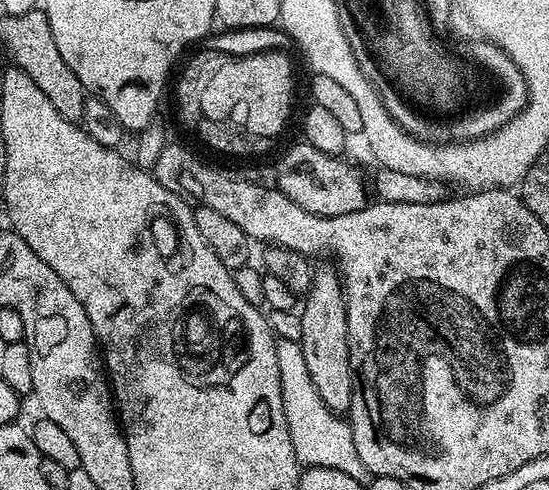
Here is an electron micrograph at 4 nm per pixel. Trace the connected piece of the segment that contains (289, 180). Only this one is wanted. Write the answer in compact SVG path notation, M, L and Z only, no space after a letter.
M298 141L281 160L276 160L278 183L276 188L287 196L295 205L310 211L312 215L342 215L343 213L355 213L367 206L367 183L361 180L361 175L349 163L344 163L344 158L336 155L328 155L319 149L315 149L310 143Z

